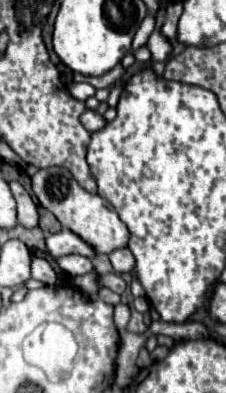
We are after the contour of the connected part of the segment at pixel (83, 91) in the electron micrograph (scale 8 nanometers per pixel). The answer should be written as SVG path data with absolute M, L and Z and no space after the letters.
M82 82L82 84L72 84L70 86L70 94L76 98L76 100L86 100L86 98L90 98L90 96L94 96L96 94L96 88L92 86L92 84L88 84L88 82Z

